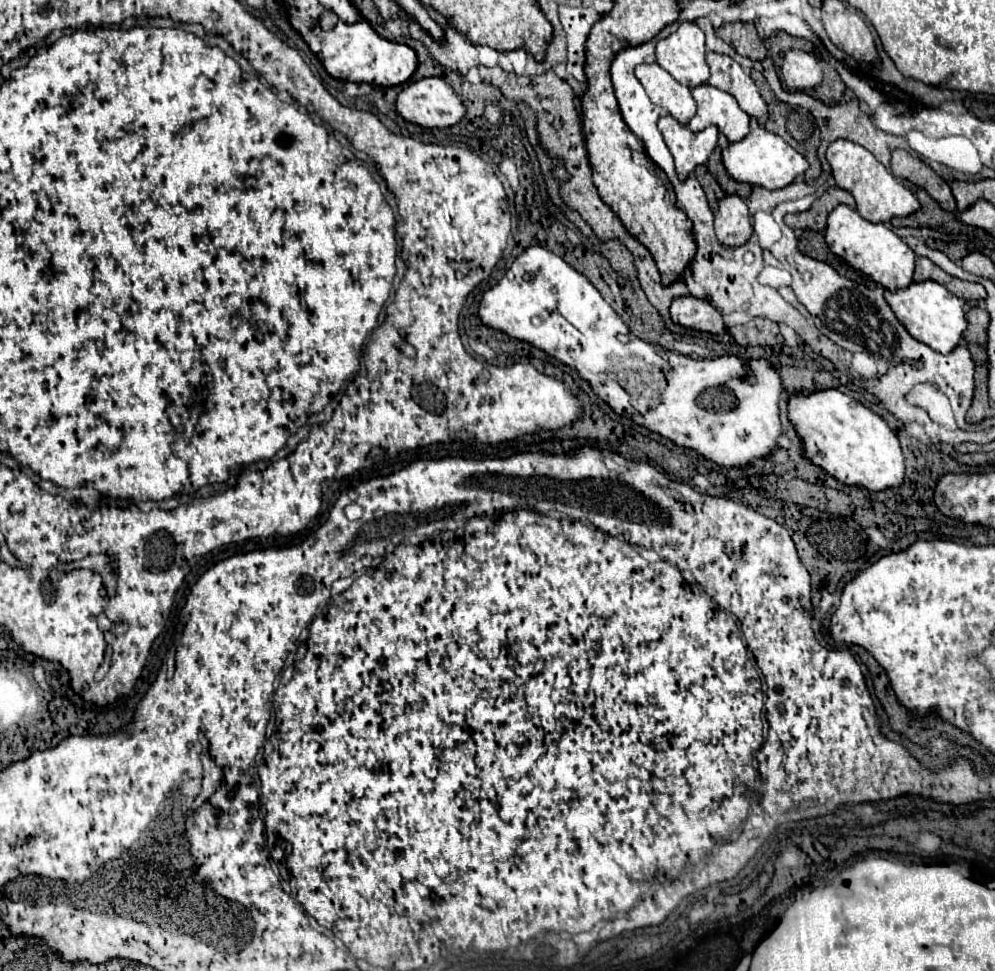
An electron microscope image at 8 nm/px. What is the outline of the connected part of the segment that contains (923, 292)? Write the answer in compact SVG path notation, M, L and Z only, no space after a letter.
M922 281L922 283L912 283L906 289L898 291L886 291L884 293L886 303L898 317L898 321L904 325L904 329L916 339L926 343L938 353L950 353L958 341L962 339L962 333L966 329L966 319L964 319L964 309L962 309L962 299L954 297L946 287L938 285L936 281Z

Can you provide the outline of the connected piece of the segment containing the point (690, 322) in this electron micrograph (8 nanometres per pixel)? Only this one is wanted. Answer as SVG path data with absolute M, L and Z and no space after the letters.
M686 295L678 297L670 305L670 317L676 325L690 327L696 331L706 333L724 333L724 321L722 315L704 299Z

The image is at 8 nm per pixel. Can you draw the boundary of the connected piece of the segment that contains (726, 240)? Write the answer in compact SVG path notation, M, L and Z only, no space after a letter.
M726 195L720 201L714 219L714 229L718 241L728 247L740 247L750 239L752 225L750 225L748 207L738 195Z

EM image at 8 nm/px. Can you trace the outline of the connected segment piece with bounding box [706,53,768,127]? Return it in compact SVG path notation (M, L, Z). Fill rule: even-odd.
M708 53L706 61L712 73L708 85L730 93L738 101L740 109L750 117L756 117L758 123L764 127L764 123L768 121L766 103L760 97L758 87L742 71L742 67L736 61L732 61L728 55L720 55L720 53Z

